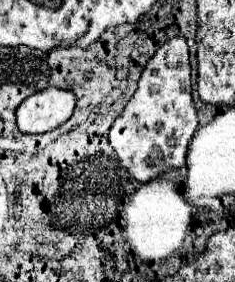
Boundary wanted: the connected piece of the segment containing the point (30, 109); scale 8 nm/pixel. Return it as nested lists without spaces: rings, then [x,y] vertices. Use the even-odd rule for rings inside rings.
[[[44,89],[32,97],[28,97],[16,111],[16,125],[20,133],[36,135],[48,133],[60,125],[64,125],[72,111],[76,99],[72,91],[64,89]]]

